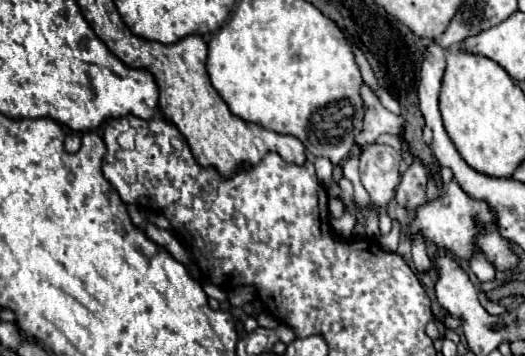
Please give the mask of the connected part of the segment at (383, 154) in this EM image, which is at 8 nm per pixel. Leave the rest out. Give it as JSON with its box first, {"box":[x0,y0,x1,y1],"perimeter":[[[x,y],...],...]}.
{"box":[359,144,401,204],"perimeter":[[[371,144],[361,154],[359,174],[365,190],[369,192],[371,204],[389,204],[399,184],[401,154],[391,146]]]}

